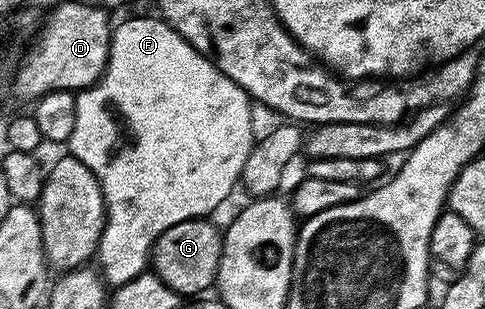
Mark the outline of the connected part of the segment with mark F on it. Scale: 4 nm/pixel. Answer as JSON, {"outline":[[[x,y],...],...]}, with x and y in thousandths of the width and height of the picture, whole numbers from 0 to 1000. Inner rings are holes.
{"outline":[[[274,52],[249,81],[235,87],[225,133],[225,197],[216,236],[200,269],[184,285],[165,288],[157,301],[155,421],[146,421],[146,447],[138,460],[148,505],[171,524],[173,537],[194,557],[216,647],[216,728],[210,738],[208,777],[202,783],[196,841],[208,851],[206,890],[214,916],[239,926],[254,913],[270,913],[289,880],[301,877],[315,825],[315,790],[348,735],[379,712],[406,702],[429,702],[443,667],[493,595],[501,524],[509,524],[509,498],[518,498],[526,463],[522,440],[522,350],[509,301],[495,285],[468,239],[460,239],[402,149],[394,149],[373,120],[342,65],[315,52]]]}

